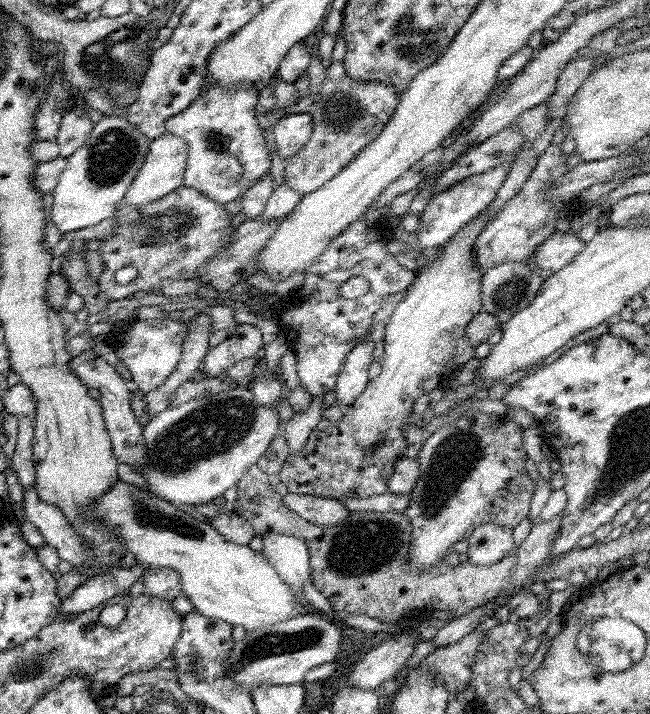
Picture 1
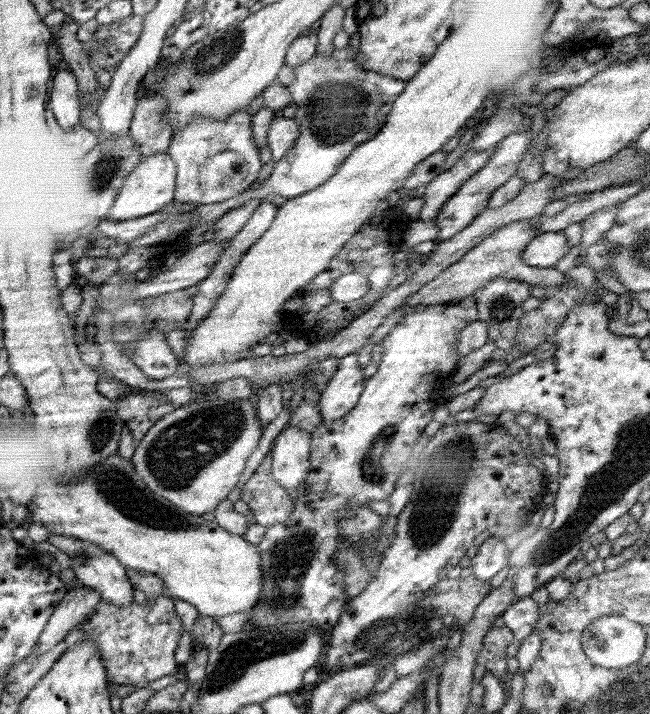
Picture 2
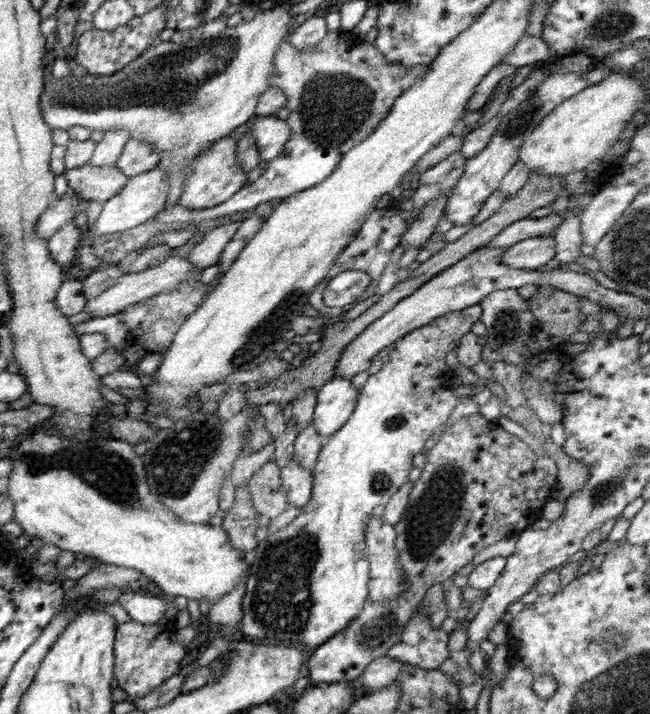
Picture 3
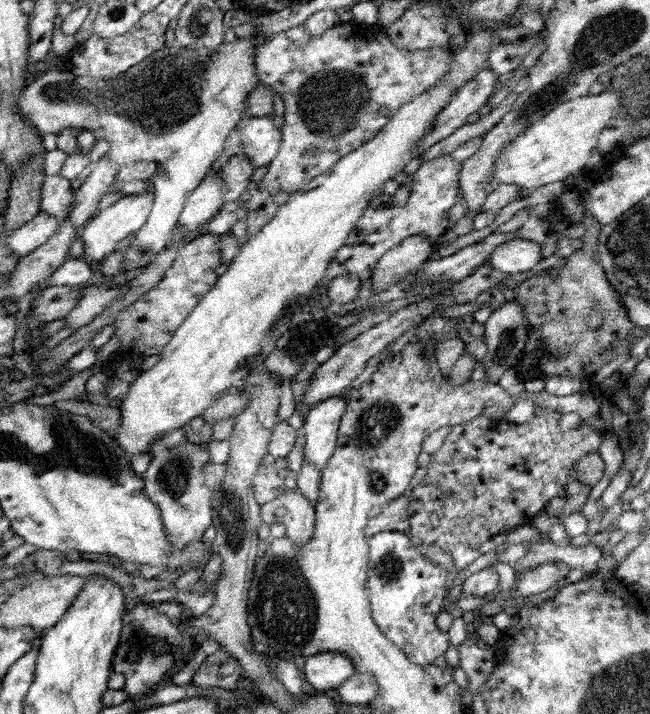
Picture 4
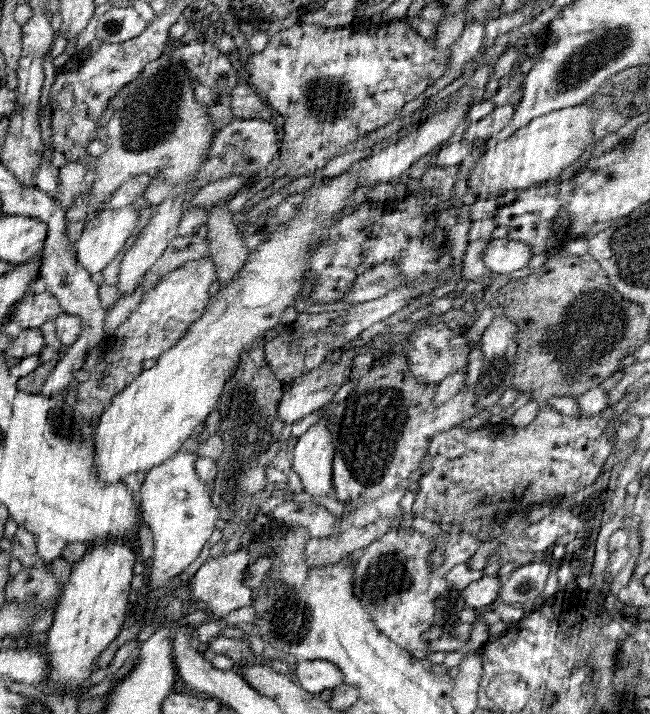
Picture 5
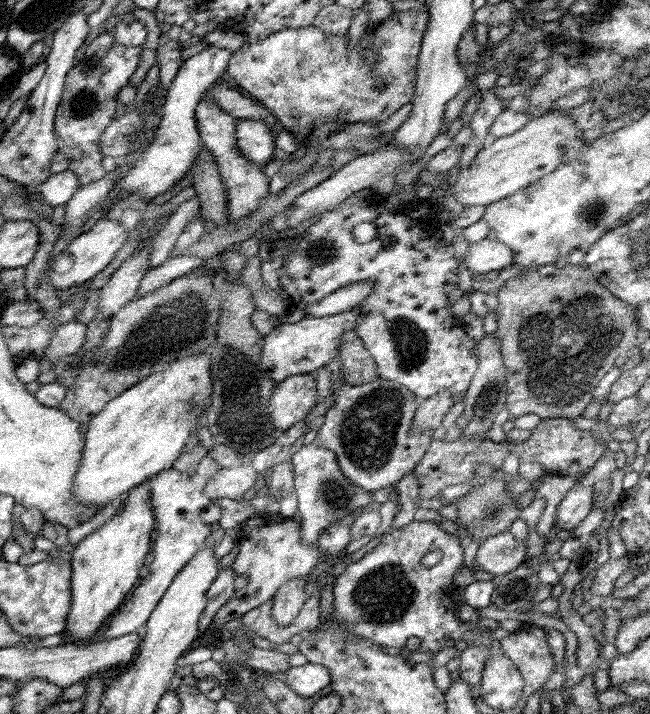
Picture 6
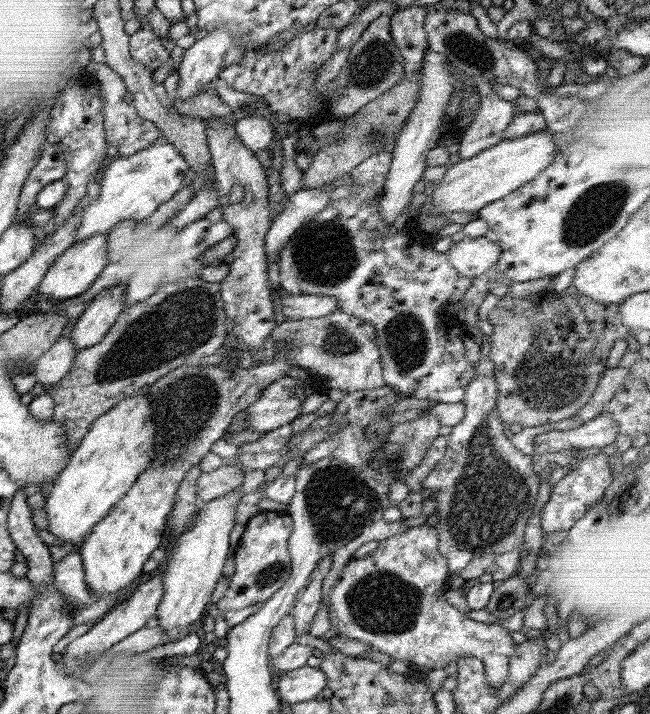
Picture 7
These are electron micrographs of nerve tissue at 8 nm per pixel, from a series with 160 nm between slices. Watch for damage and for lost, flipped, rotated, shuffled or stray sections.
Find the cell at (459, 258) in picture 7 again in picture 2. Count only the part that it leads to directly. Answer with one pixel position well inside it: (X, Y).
(547, 250)

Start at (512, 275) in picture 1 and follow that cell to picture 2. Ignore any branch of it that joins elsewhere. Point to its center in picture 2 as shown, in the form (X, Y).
(499, 304)

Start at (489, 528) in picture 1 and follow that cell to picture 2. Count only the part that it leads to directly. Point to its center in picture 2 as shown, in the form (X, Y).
(493, 556)

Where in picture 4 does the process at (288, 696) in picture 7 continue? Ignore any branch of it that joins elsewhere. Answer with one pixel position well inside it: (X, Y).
(329, 671)

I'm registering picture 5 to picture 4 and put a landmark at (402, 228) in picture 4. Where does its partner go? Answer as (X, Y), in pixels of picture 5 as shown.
(402, 228)

